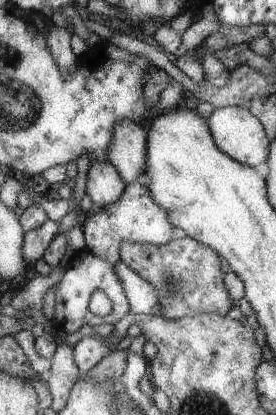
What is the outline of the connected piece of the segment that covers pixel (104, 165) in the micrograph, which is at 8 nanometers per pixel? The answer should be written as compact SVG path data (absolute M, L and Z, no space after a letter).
M91 161L86 192L93 200L95 209L103 209L121 200L126 182L115 165L109 161Z

